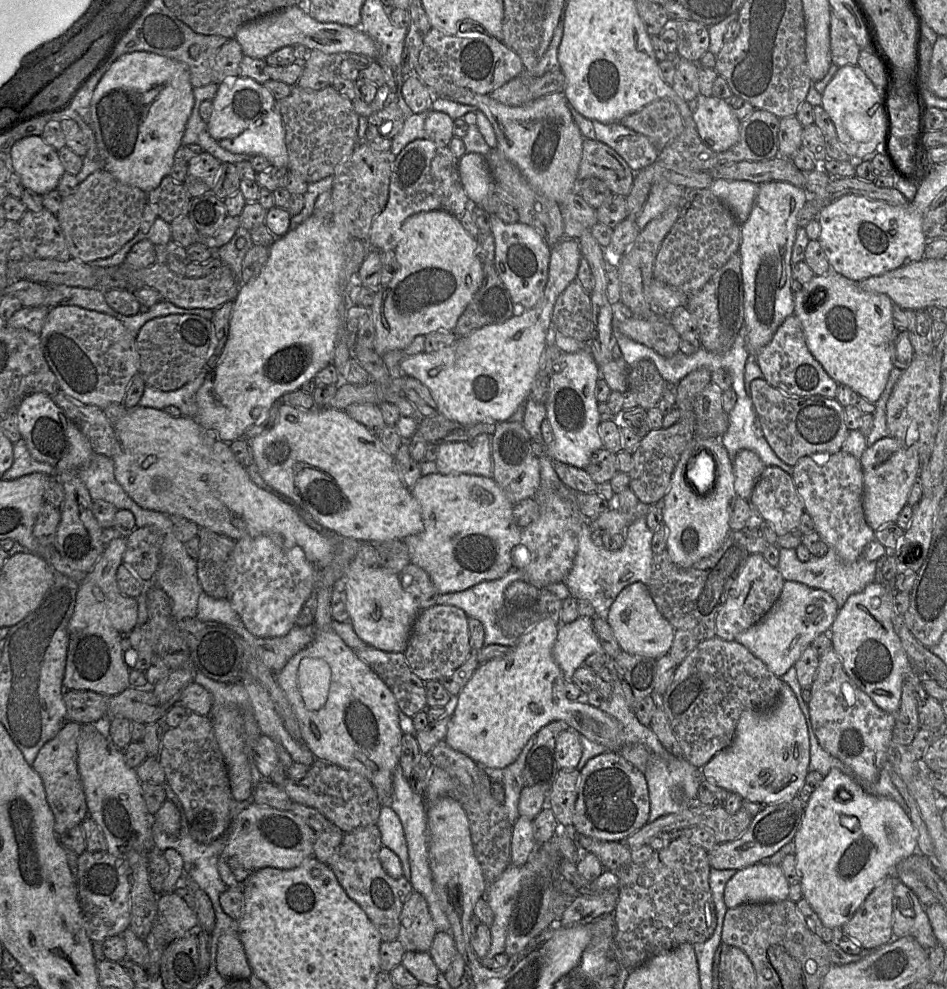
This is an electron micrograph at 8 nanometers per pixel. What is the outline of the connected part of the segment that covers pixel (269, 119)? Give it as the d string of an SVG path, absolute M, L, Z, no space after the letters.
M238 76L218 84L207 128L211 137L232 153L262 155L272 166L288 168L285 130L276 100L266 87L252 78Z

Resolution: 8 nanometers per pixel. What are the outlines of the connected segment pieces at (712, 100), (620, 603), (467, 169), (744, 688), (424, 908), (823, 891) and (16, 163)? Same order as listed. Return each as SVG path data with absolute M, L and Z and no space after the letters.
M698 96L698 105L692 112L697 132L703 143L715 152L724 152L739 140L740 120L734 114L727 100L714 96Z
M635 582L625 587L610 607L607 622L611 626L622 651L659 659L669 653L676 629L661 614L648 585Z
M465 153L458 160L458 172L464 191L474 204L481 206L485 198L494 194L496 183L491 176L485 156Z
M719 637L701 641L678 666L665 694L657 698L683 751L683 757L702 768L733 741L741 713L745 710L768 711L778 702L783 681L745 646Z
M413 890L402 907L397 940L406 952L429 952L436 933L426 900Z
M837 768L829 771L805 804L804 815L793 842L803 898L823 925L830 929L841 929L876 885L890 876L899 862L919 853L917 832L903 808L890 798L867 792L856 780Z
M28 136L18 140L9 156L24 189L30 189L42 196L56 189L66 172L58 151L41 136Z

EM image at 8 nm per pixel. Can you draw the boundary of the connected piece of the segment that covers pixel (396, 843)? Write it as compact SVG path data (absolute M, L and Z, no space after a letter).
M389 804L381 806L377 826L381 833L382 846L391 849L400 859L403 876L411 882L411 869L407 842L402 823Z

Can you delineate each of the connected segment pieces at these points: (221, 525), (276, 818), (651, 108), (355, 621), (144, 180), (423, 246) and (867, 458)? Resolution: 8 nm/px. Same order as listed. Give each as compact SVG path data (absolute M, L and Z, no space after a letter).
M137 405L114 428L118 440L118 453L112 457L115 478L139 506L168 516L179 515L235 541L247 536L273 535L284 547L301 547L315 566L326 566L333 559L333 541L307 525L290 501L258 487L246 467L236 460L230 444L221 440L213 429L203 428L195 418L174 417L164 410Z
M250 804L232 819L227 844L218 860L218 871L227 888L243 887L262 868L288 870L313 856L316 833L293 812L268 805Z
M668 99L656 100L619 123L646 136L659 152L685 128L679 109Z
M353 559L341 579L345 583L349 622L359 638L386 652L404 652L420 609L402 587L400 575L380 566L366 567Z
M137 51L123 55L114 63L110 63L105 68L105 73L95 88L90 105L92 128L95 133L97 145L104 160L104 170L110 172L122 183L140 188L146 193L157 188L162 179L170 174L175 159L175 153L182 145L182 137L194 104L193 88L194 87L190 82L188 67L181 62L162 55L146 51Z
M445 211L419 212L402 224L400 238L393 250L397 270L390 282L379 288L370 306L375 340L373 350L380 356L391 350L403 350L418 335L434 331L453 331L482 278L482 259L478 242L461 225L459 219Z
M885 437L868 446L860 459L863 471L863 510L867 524L874 530L895 523L903 507L908 504L911 487L920 472L920 457L915 449L909 449L892 437Z

